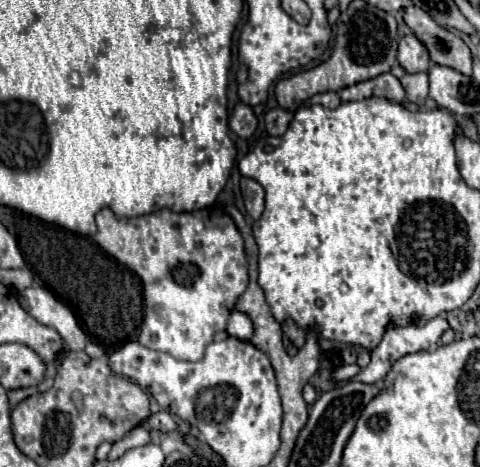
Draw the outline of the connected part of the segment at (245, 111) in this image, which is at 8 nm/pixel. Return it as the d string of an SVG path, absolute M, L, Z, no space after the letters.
M238 102L234 106L232 116L230 116L230 128L232 128L232 132L236 136L240 136L240 138L250 138L254 134L256 126L258 126L258 120L256 120L256 116L252 112L252 106L248 106L244 102Z

